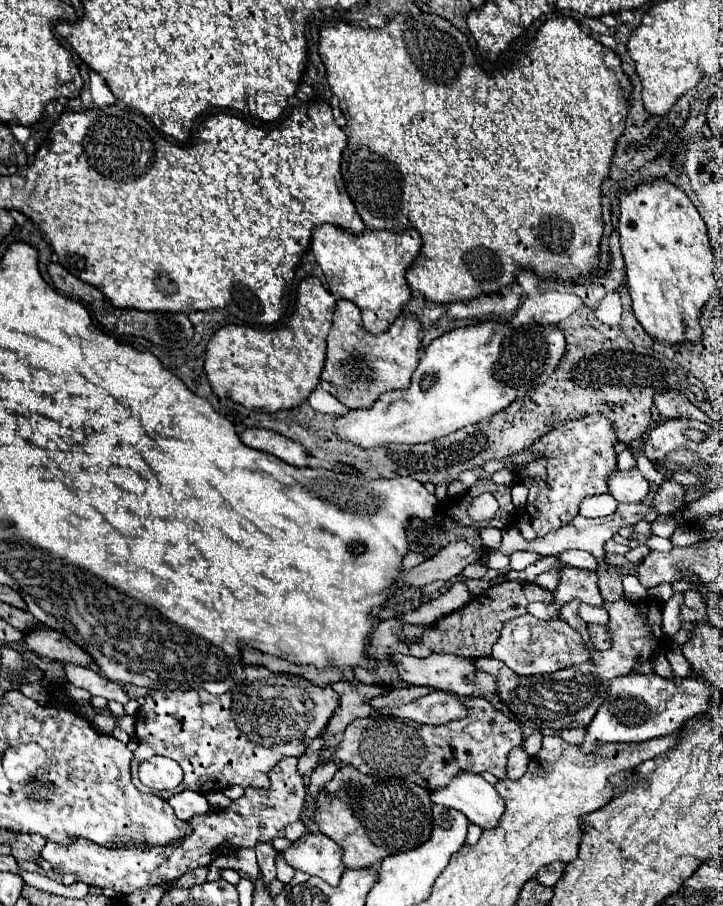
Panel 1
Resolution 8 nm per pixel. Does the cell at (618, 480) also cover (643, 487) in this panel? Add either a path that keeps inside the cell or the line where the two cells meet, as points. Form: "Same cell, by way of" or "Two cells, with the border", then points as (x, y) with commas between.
Same cell, by way of (631, 483)

